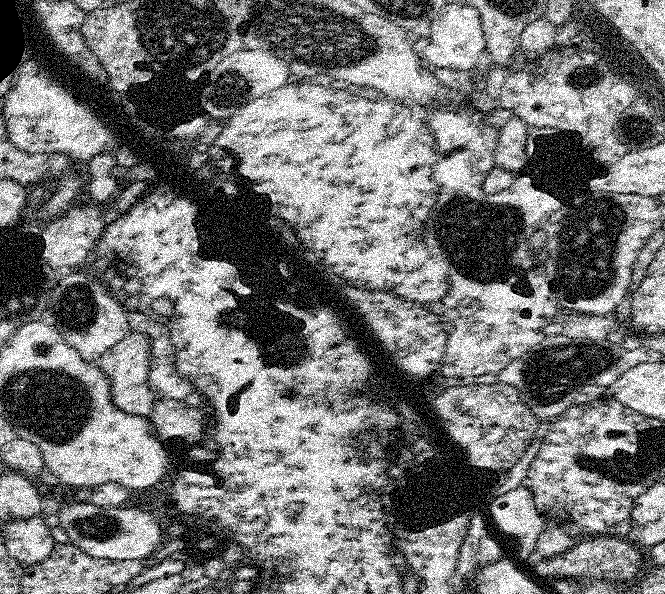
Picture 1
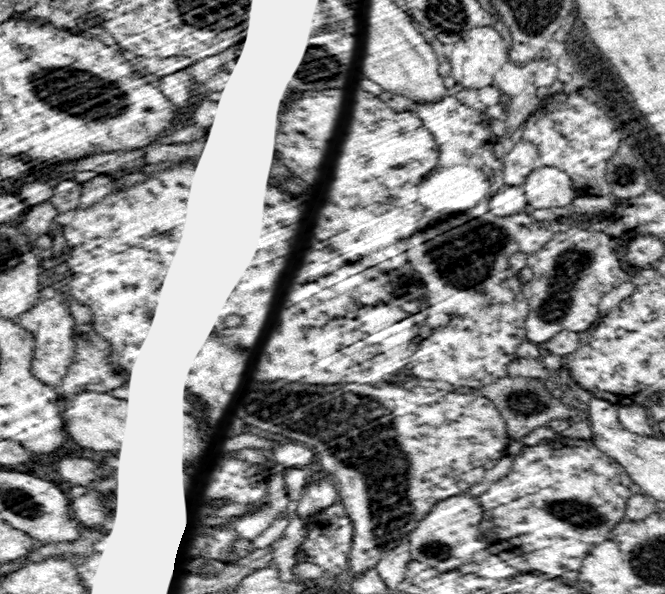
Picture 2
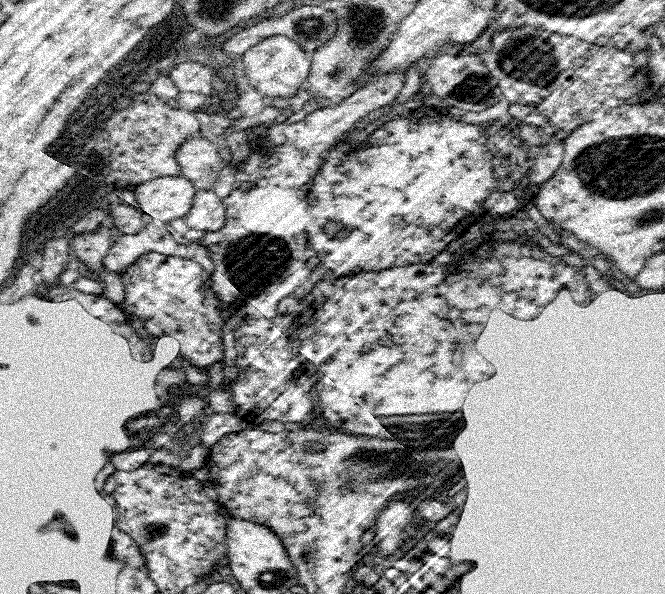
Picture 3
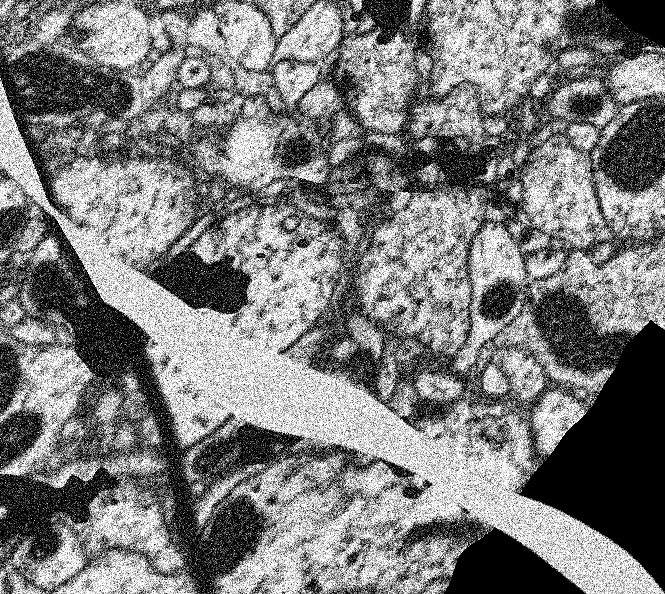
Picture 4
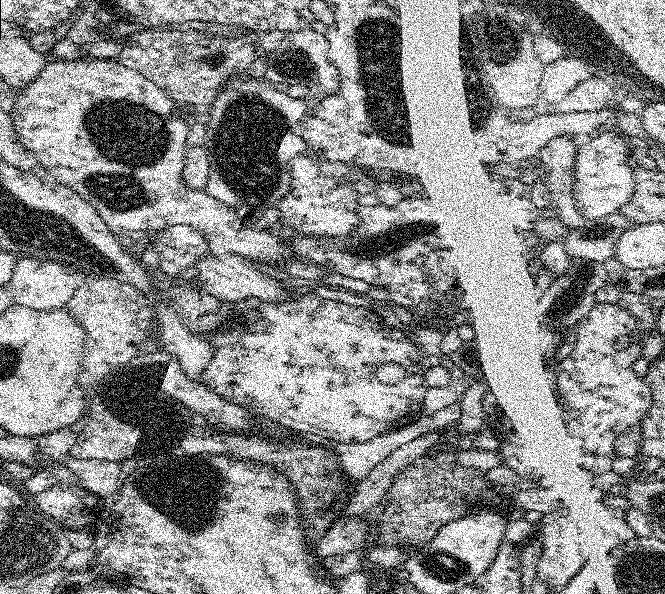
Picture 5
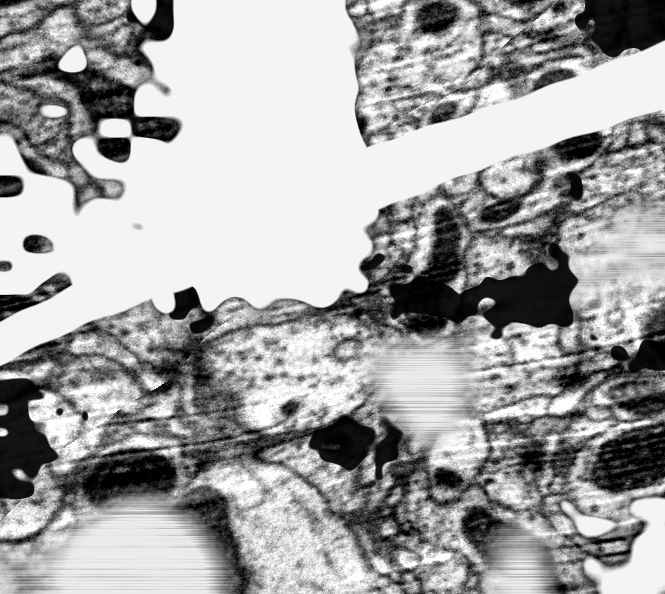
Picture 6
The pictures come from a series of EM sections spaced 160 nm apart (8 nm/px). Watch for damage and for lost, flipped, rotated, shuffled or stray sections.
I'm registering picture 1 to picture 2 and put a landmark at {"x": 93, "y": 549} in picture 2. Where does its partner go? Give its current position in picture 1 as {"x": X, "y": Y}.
{"x": 200, "y": 560}

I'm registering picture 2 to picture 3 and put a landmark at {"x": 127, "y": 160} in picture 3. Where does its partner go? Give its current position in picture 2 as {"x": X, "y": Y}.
{"x": 595, "y": 158}

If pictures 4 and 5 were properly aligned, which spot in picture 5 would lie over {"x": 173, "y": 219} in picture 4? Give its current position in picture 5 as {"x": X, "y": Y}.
{"x": 354, "y": 270}

